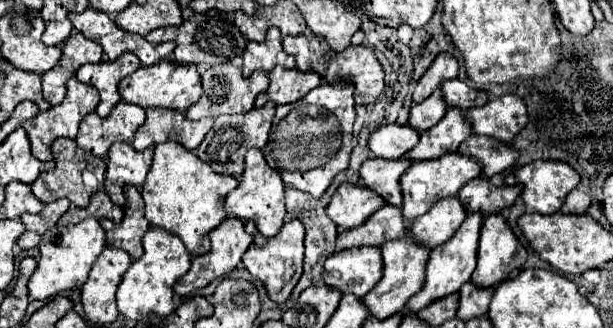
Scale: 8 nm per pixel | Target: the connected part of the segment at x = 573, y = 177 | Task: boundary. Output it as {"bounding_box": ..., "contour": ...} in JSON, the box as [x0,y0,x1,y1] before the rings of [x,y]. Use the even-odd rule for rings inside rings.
{"bounding_box":[506,161,580,213],"contour":[[[532,161],[524,167],[514,167],[506,179],[506,185],[522,185],[522,199],[528,207],[528,211],[538,211],[538,213],[556,213],[560,211],[566,195],[580,183],[580,175],[568,165],[560,161]]]}

